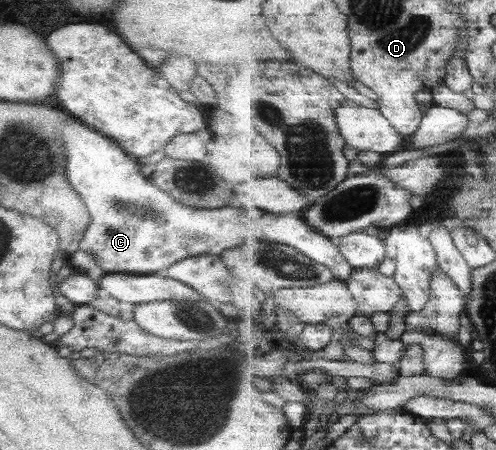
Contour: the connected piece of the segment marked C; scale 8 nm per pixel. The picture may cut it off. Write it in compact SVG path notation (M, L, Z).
M71 116L59 130L61 148L66 152L66 180L79 193L89 214L89 223L82 233L77 250L93 256L94 262L105 274L120 272L130 275L153 274L168 268L177 260L201 254L219 255L222 251L240 246L243 242L261 240L287 244L320 264L329 266L335 278L348 282L355 268L346 260L341 248L329 236L321 233L305 220L303 214L272 214L261 208L236 208L229 204L212 210L192 208L176 202L167 192L162 192L148 178L143 177L139 167L141 161L126 154L113 140L104 138L83 123L74 122Z

